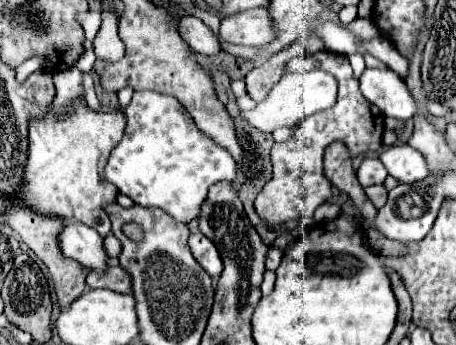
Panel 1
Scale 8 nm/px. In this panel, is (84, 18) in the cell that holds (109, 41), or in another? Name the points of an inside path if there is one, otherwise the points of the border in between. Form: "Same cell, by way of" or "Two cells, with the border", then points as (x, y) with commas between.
Two cells, with the border (92, 41), (95, 39), (95, 36), (97, 35), (99, 28), (101, 27), (102, 11)

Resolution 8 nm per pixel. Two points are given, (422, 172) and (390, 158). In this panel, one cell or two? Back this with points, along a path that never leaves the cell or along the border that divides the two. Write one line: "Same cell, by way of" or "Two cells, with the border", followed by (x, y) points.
Same cell, by way of (409, 158)

